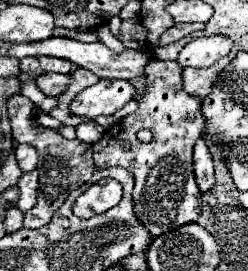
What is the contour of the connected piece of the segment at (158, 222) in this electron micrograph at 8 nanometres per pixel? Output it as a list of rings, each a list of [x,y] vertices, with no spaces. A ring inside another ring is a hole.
[[[150,59],[146,67],[146,77],[148,77],[148,91],[140,99],[140,109],[126,119],[118,121],[112,125],[100,141],[92,145],[94,149],[94,163],[96,167],[110,167],[110,165],[120,165],[128,171],[132,171],[136,185],[134,185],[134,207],[136,207],[136,217],[146,225],[152,237],[158,237],[162,233],[168,233],[184,223],[198,221],[200,215],[200,189],[194,179],[192,171],[192,147],[196,139],[202,135],[204,129],[204,117],[200,111],[200,99],[188,95],[182,89],[182,69],[176,61],[158,61]],[[148,129],[152,133],[152,139],[148,143],[138,139],[138,131]]]

